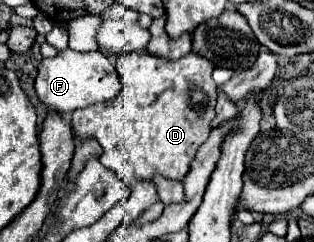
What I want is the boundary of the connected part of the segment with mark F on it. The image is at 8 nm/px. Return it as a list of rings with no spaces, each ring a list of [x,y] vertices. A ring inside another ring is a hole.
[[[66,48],[59,51],[56,57],[40,61],[34,89],[48,111],[56,111],[68,117],[72,111],[90,107],[92,103],[112,101],[120,93],[120,79],[116,65],[104,53],[100,51],[82,53]]]

